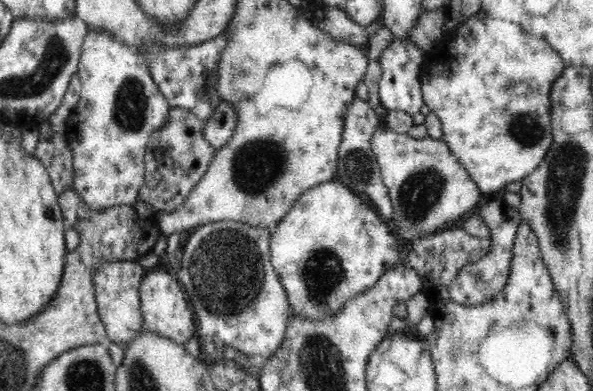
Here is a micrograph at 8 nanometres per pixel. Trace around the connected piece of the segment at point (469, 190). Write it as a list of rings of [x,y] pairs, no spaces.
[[[379,125],[370,144],[391,196],[395,221],[389,225],[399,242],[411,245],[454,224],[455,219],[462,220],[467,213],[477,209],[481,190],[445,140],[416,139]]]

